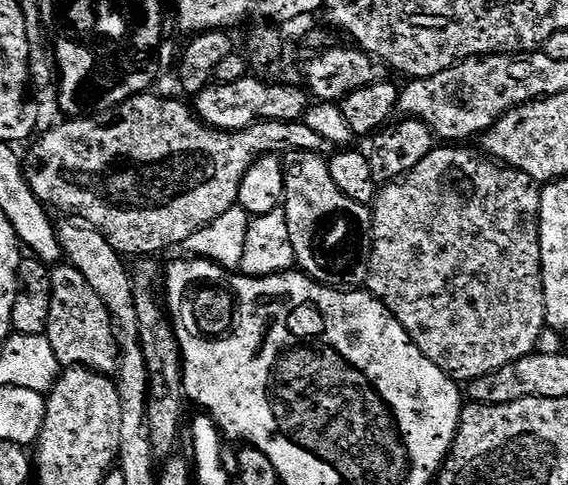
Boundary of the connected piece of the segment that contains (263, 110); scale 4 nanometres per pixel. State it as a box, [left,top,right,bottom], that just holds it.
[193,75,309,132]

